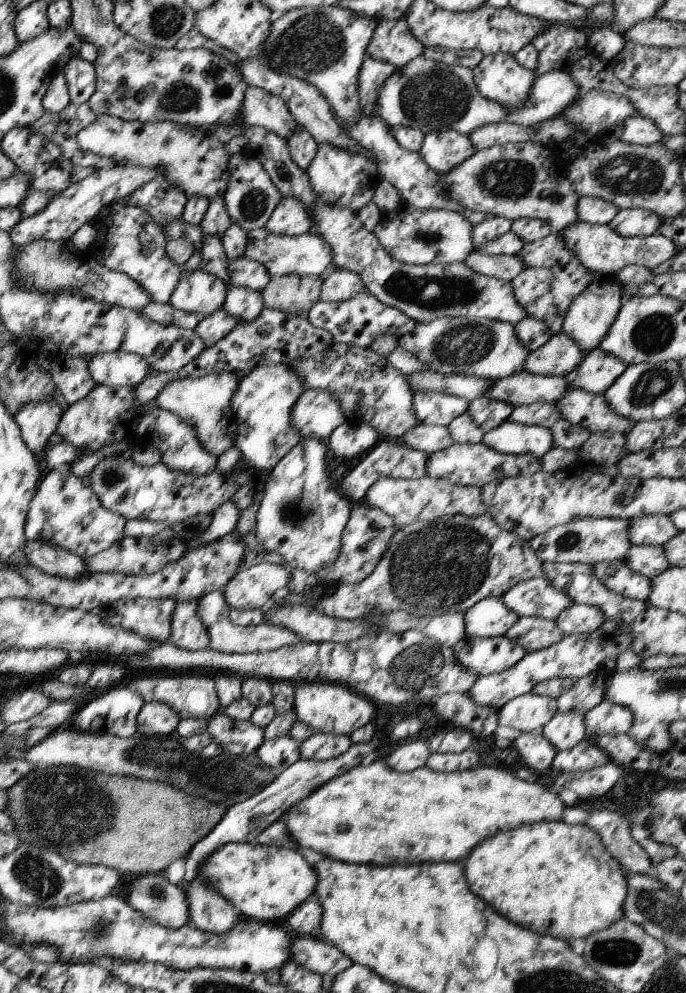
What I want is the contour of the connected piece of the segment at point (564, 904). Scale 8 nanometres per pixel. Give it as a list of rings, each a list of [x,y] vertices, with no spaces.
[[[535,822],[487,836],[463,862],[467,888],[524,929],[553,938],[587,938],[623,919],[625,871],[588,826]]]

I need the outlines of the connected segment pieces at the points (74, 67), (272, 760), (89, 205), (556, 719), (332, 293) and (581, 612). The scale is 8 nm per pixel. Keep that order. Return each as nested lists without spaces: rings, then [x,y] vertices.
[[[72,55],[72,58],[63,68],[68,100],[74,106],[87,103],[94,92],[95,76],[91,63]]]
[[[289,735],[280,736],[264,740],[263,744],[257,747],[255,754],[265,766],[269,766],[278,774],[300,759],[299,745],[300,743]]]
[[[114,165],[111,168],[95,169],[90,176],[71,183],[68,188],[59,191],[54,200],[51,200],[40,212],[21,219],[10,229],[9,239],[15,247],[23,247],[37,240],[66,242],[77,228],[93,220],[103,208],[127,197],[143,184],[160,176],[159,169],[142,165]]]
[[[556,711],[555,716],[543,726],[540,733],[561,752],[571,750],[584,736],[584,715]]]
[[[335,268],[322,280],[318,301],[344,302],[362,291],[365,290],[357,274]]]
[[[572,603],[554,622],[563,635],[591,634],[592,630],[597,630],[605,622],[605,616],[595,606]]]

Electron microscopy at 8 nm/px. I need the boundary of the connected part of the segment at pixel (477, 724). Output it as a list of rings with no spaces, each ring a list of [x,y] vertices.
[[[445,692],[436,700],[436,708],[439,710],[443,718],[446,718],[454,724],[455,727],[468,730],[473,736],[489,736],[493,734],[493,730],[497,724],[498,710],[491,706],[477,706],[467,693]]]

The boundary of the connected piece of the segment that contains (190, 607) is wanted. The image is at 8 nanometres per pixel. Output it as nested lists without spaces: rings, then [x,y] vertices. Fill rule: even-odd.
[[[196,600],[175,602],[175,608],[171,612],[171,632],[166,641],[177,648],[196,651],[210,646],[208,633],[195,614],[195,606]]]

